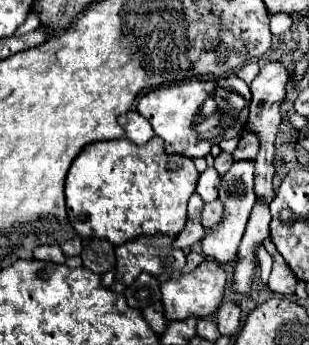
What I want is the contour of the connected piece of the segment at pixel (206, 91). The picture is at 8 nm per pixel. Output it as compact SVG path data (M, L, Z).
M189 80L189 82L178 82L169 85L157 86L149 90L137 104L137 110L151 122L155 134L165 140L167 152L183 154L189 158L207 156L211 152L213 144L219 144L223 138L239 138L241 132L247 126L247 106L239 112L233 112L231 118L227 118L225 124L219 124L207 134L197 132L197 118L201 114L203 102L213 96L219 82L203 82L203 80Z

